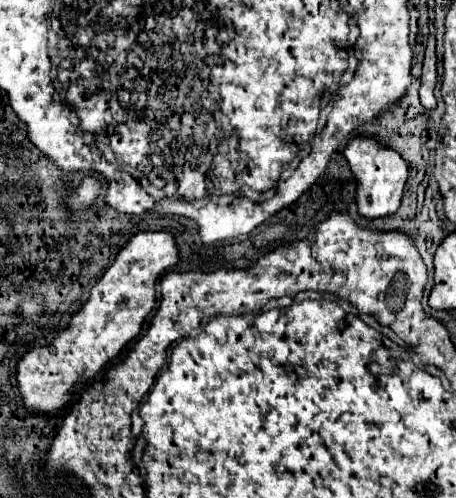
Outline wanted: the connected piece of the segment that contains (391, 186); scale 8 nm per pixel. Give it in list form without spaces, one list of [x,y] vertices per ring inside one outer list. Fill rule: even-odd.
[[[354,138],[348,144],[348,148],[344,150],[344,156],[346,156],[350,170],[354,174],[354,180],[356,180],[358,212],[368,220],[376,220],[376,218],[394,214],[400,208],[404,184],[408,178],[408,166],[402,160],[402,156],[390,148],[384,148],[382,144],[378,144],[372,138]]]

